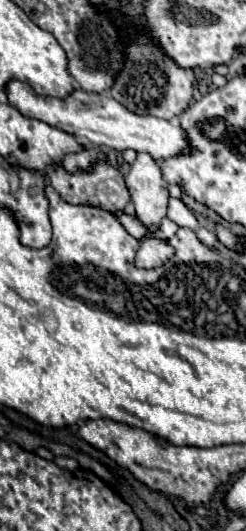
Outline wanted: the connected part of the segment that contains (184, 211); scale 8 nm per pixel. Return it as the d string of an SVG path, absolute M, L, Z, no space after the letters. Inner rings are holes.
M170 199L170 203L168 203L168 219L172 219L178 227L190 227L190 229L200 227L196 215L180 199Z

